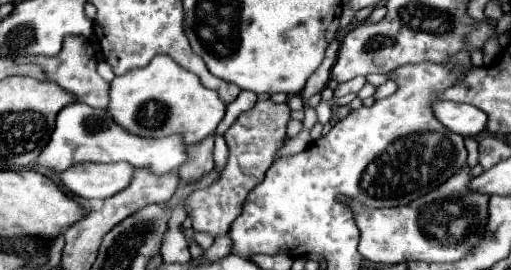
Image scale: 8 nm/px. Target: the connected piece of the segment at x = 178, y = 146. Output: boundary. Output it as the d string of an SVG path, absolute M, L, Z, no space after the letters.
M69 103L63 107L55 121L55 131L39 155L39 163L53 169L65 171L73 163L119 163L125 161L135 169L149 169L153 175L165 175L177 171L185 161L189 161L187 153L189 145L183 141L183 135L167 135L167 137L139 137L125 131L119 123L113 123L113 117L107 109L95 109L85 103Z

